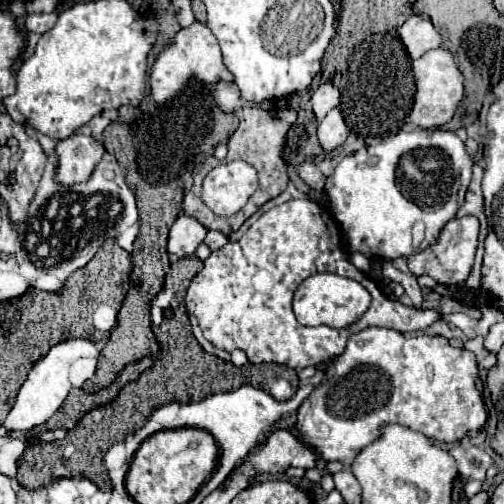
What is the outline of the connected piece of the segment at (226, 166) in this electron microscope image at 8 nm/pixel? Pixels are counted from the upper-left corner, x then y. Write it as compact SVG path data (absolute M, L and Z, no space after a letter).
M245 161L220 164L204 179L202 200L215 215L231 216L244 207L258 181L257 171Z

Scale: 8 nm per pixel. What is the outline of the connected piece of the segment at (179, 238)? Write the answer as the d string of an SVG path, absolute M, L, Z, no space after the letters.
M180 215L170 229L168 253L176 255L178 259L194 255L196 247L204 241L204 235L206 235L206 229L194 217Z

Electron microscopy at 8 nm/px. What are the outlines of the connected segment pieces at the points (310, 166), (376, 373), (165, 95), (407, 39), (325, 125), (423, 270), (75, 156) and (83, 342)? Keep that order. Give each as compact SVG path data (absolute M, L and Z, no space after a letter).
M312 161L298 165L298 175L300 175L314 191L322 191L322 189L324 189L326 177L322 175L322 171L320 171Z
M370 327L350 337L346 351L326 371L324 381L300 405L296 427L304 443L314 447L324 461L342 461L346 467L354 461L362 447L378 437L378 427L384 423L406 425L440 443L456 443L466 433L478 431L486 423L486 409L482 395L476 389L476 379L478 367L474 353L450 347L444 337L408 337L392 329Z
M194 21L188 29L180 29L176 33L172 45L168 45L166 51L162 51L158 55L156 63L149 70L148 77L156 107L162 107L168 101L178 99L190 79L208 83L208 87L212 87L216 81L230 81L230 73L226 73L226 67L222 65L222 53L218 49L216 37L212 35L212 31L206 25L202 25L198 21Z
M412 15L400 29L400 39L404 41L410 59L422 57L426 51L440 47L442 39L440 33L432 27L430 19L424 19L420 15Z
M332 109L324 119L322 123L318 125L318 139L320 139L320 145L322 149L328 153L328 151L334 151L338 147L344 145L348 137L348 127L344 123L344 117L338 109Z
M472 215L466 217L456 217L452 219L440 233L440 239L436 245L432 245L430 249L416 253L414 257L408 257L408 269L420 277L420 275L428 275L432 279L436 279L442 285L460 285L466 281L466 277L472 271L472 263L474 263L474 253L476 253L476 245L478 245L478 219Z
M72 135L56 143L58 167L56 167L56 183L60 185L76 185L84 183L104 155L102 143L94 141L86 135Z
M68 339L62 341L58 345L54 345L28 373L24 385L18 391L16 397L16 405L12 407L12 411L8 413L4 427L8 431L16 431L16 429L32 429L36 425L46 423L64 403L64 399L70 393L70 381L68 381L68 371L72 367L72 363L80 357L98 357L98 347L94 341L88 339Z

